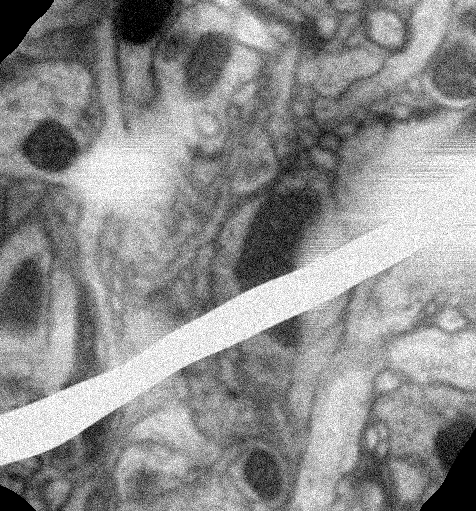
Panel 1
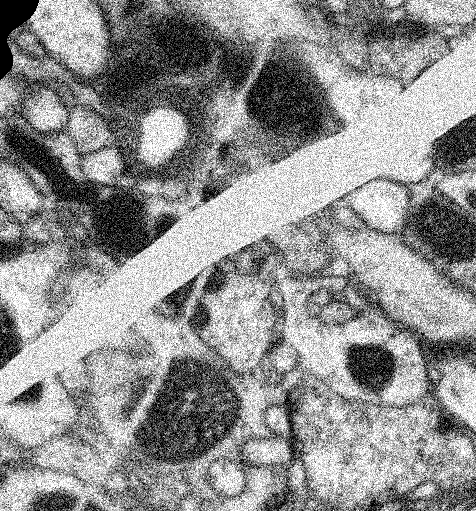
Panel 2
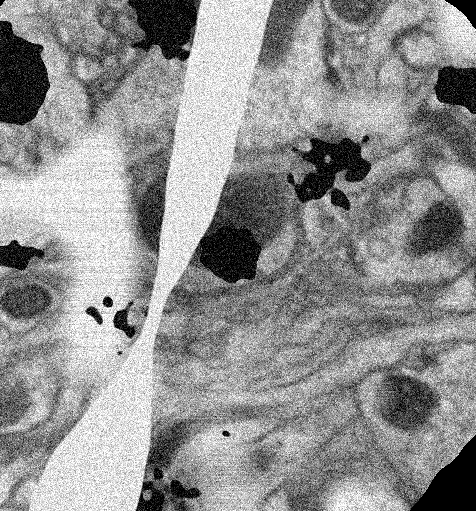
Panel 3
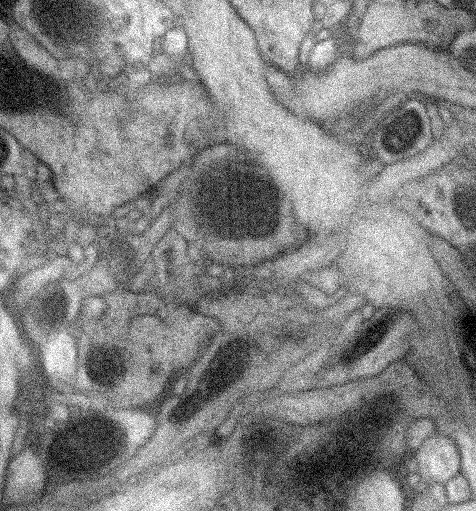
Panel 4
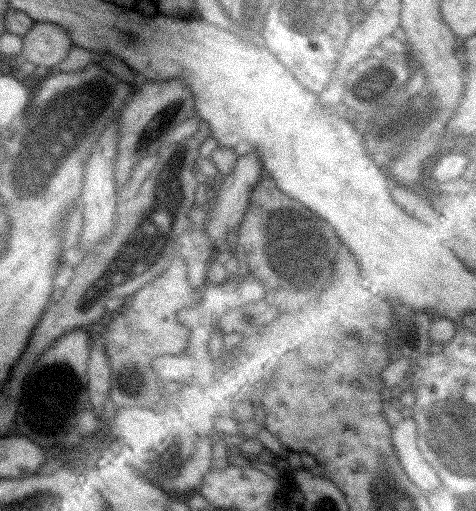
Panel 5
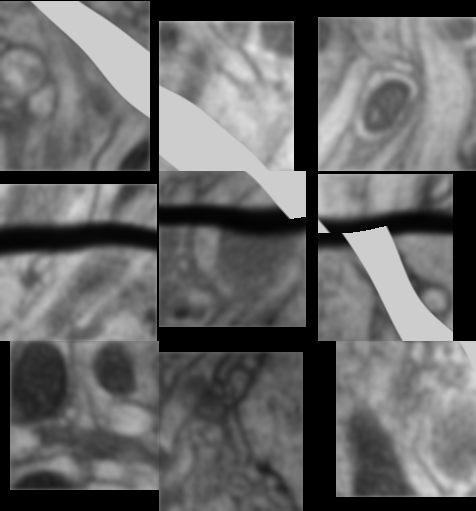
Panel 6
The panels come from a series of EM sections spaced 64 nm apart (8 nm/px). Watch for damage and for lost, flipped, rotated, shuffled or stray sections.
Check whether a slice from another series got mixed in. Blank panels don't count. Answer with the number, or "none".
2

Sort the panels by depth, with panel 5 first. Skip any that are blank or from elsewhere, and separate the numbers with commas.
5, 4, 6, 3, 1

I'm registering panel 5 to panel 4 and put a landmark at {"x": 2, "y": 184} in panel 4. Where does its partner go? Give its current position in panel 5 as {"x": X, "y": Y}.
{"x": 293, "y": 501}

